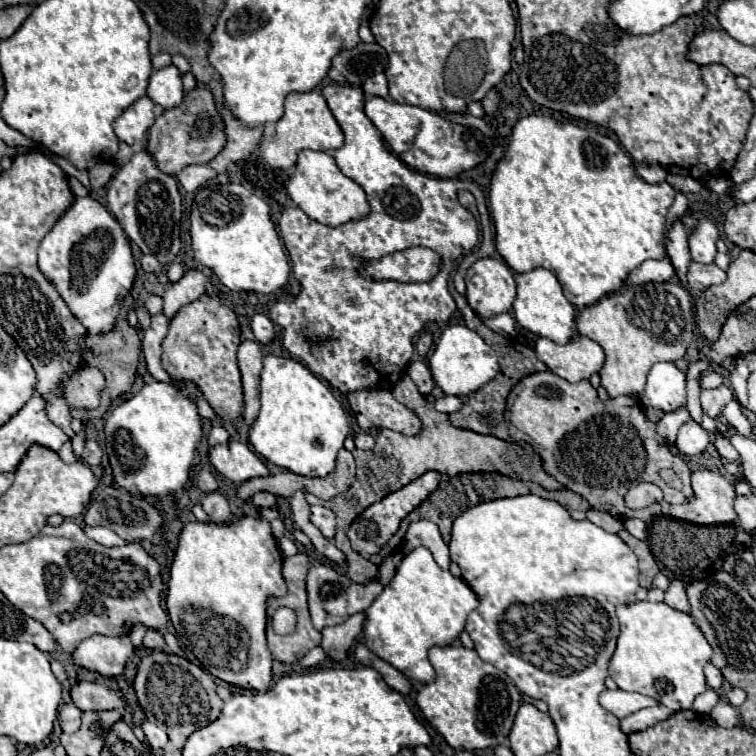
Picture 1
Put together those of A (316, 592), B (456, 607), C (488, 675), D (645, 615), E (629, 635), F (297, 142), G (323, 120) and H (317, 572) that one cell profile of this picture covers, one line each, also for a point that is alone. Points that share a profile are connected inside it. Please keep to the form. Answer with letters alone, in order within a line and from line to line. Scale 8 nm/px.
A H
B
C
D E
F G

